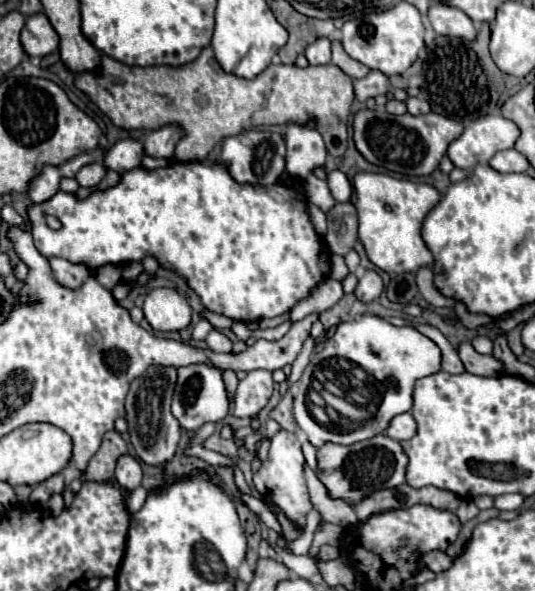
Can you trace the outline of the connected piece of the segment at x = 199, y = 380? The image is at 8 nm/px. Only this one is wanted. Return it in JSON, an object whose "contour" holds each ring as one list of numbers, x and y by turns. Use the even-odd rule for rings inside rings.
{"contour":[[188,365,178,369,178,383,172,401,172,415,186,431,196,431,204,423,218,423,228,415,228,395,222,381,222,371,206,365]]}

